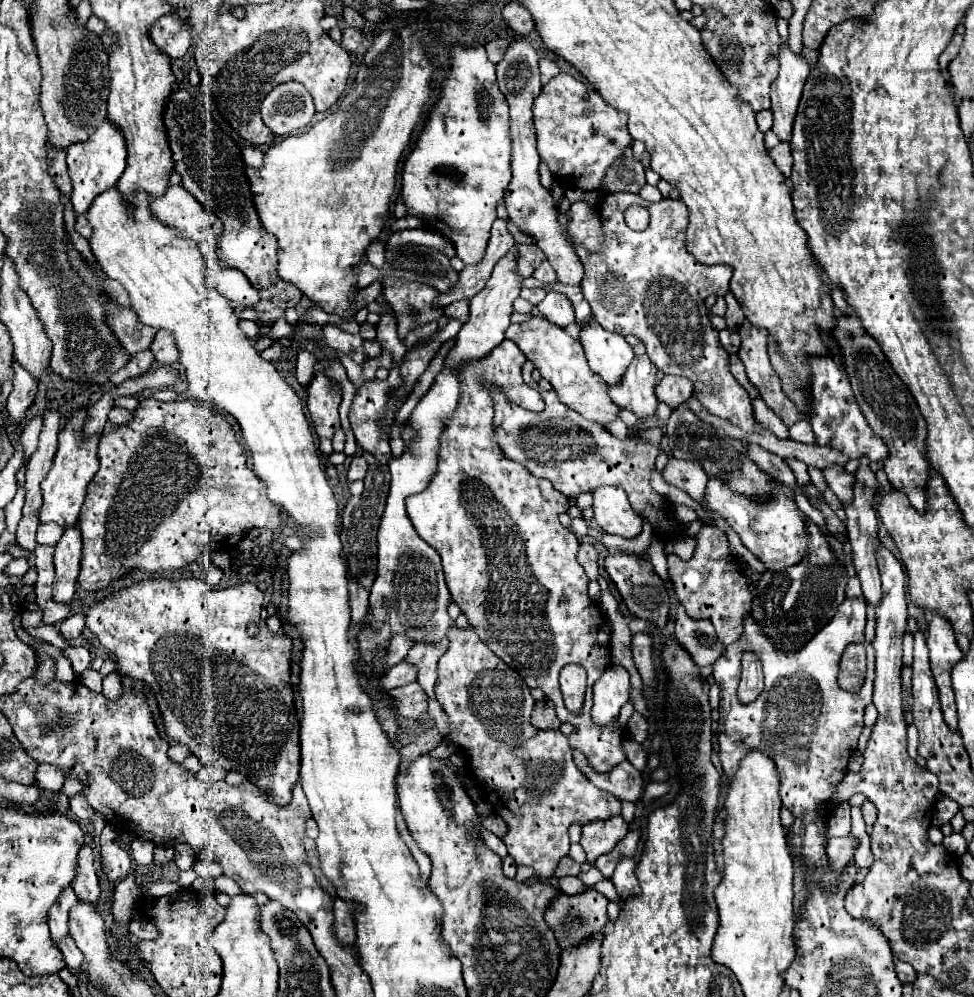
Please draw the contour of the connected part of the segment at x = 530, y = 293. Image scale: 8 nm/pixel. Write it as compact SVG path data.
M522 288L520 296L522 296L524 300L528 300L530 304L538 304L540 300L544 300L546 292L544 292L542 288Z

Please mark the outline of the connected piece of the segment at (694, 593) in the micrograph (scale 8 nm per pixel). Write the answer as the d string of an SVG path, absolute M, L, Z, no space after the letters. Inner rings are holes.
M704 526L698 536L696 552L690 560L682 560L676 554L668 554L668 576L674 584L674 592L690 618L710 620L718 638L728 646L734 644L744 630L744 616L750 612L752 594L746 578L740 574L740 563L730 554L726 534L716 526Z

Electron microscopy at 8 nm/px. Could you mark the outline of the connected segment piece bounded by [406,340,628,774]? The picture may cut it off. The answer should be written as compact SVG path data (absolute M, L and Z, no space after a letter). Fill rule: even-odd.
M504 340L490 352L490 356L486 356L486 360L478 360L478 364L466 364L466 368L462 368L462 392L458 408L454 410L454 416L446 420L446 428L438 440L440 448L436 474L422 494L412 494L406 498L406 512L418 536L440 554L452 600L466 614L480 640L510 668L514 668L526 680L528 688L540 688L554 702L560 722L570 722L576 728L576 732L568 736L570 746L586 756L594 772L604 774L626 760L622 742L628 738L628 728L620 726L616 720L606 728L598 728L598 724L590 720L592 686L602 672L612 666L610 622L604 618L600 606L588 598L588 576L576 560L580 546L578 538L570 528L562 528L558 520L558 516L570 508L568 498L562 496L548 480L532 476L522 464L502 456L502 450L494 440L494 402L486 392L484 382L498 384L512 402L524 406L526 410L540 412L544 408L540 392L526 386L522 380L520 372L524 362L524 352L514 342ZM570 662L584 666L588 672L586 702L580 716L566 710L558 686L558 674Z

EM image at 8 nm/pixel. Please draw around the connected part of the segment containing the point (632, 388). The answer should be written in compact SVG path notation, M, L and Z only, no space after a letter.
M648 356L634 358L622 384L608 388L610 398L624 410L634 412L640 420L656 412L658 400L654 396L656 368Z

